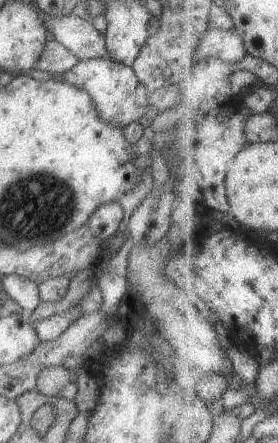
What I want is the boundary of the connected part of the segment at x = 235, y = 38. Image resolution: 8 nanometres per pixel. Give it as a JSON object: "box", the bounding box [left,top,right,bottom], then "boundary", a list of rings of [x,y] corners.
{"box":[196,27,247,63],"boundary":[[[211,27],[197,47],[196,60],[199,62],[205,57],[214,57],[234,63],[247,56],[247,53],[245,41],[235,28],[224,30]]]}

